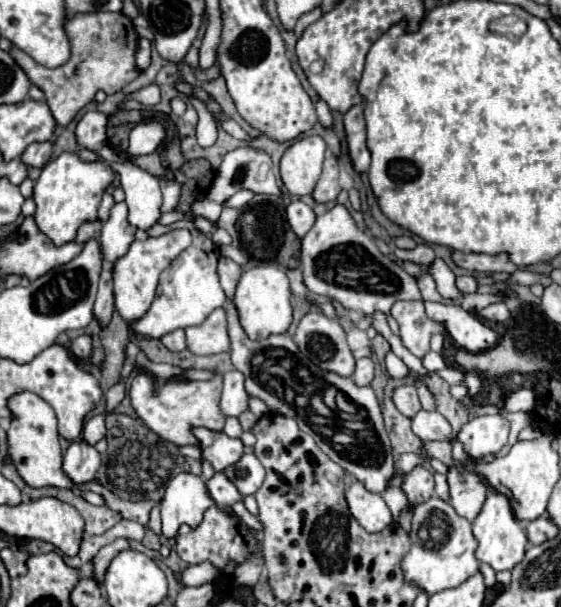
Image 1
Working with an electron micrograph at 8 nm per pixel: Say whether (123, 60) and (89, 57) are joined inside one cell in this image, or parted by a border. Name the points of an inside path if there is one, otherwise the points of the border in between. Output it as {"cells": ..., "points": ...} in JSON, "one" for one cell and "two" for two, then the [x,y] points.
{"cells":"one","points":[[106,49]]}

